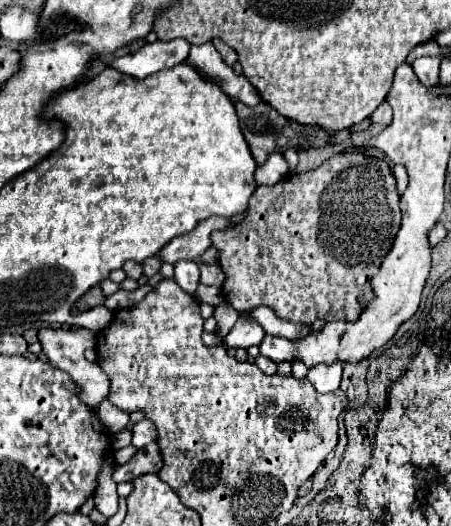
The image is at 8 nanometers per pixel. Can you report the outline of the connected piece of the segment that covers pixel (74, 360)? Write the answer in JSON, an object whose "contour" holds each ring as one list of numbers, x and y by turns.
{"contour":[[40,329,38,333,38,339,40,339,40,345,42,345,42,351,48,355,50,363,56,367,56,369,62,369,66,371,68,375,72,375,72,379,76,379,76,383,80,383,80,389,82,389,82,399,84,403,96,407,100,401,104,401,108,397,108,391,110,391,110,379,108,375,100,369,98,363,92,363,84,357,84,351,92,345,96,345,96,337,90,329]]}

